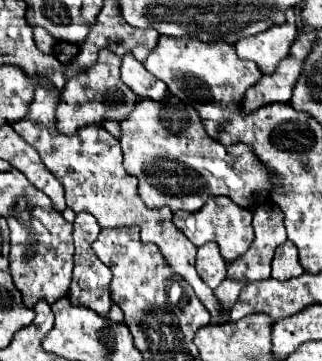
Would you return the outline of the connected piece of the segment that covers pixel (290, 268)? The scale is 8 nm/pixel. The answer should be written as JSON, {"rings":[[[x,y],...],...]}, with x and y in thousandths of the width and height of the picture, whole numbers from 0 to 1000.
{"rings":[[[901,668],[857,684],[857,706],[845,723],[845,767],[857,773],[901,773],[944,756],[944,740],[932,740],[932,717],[919,706],[919,679]]]}

